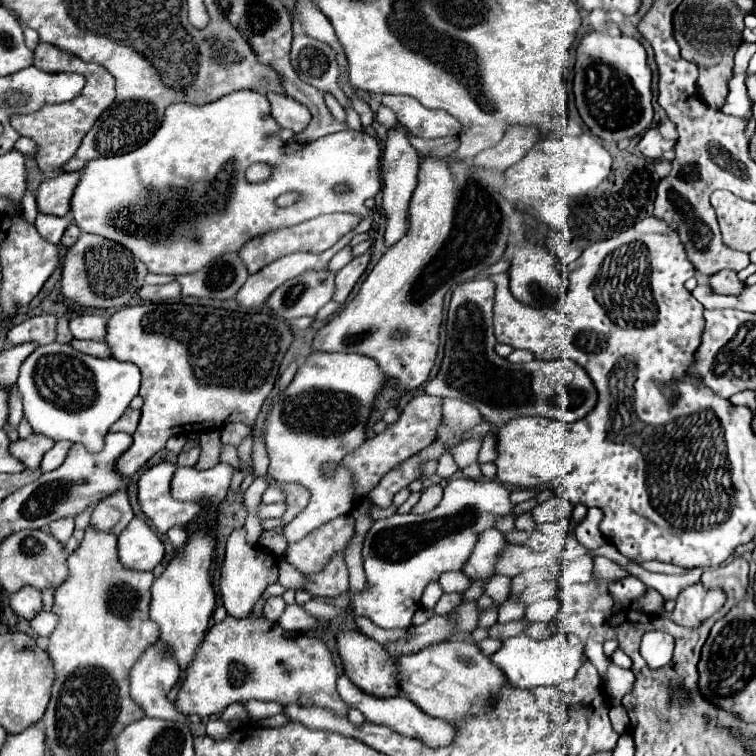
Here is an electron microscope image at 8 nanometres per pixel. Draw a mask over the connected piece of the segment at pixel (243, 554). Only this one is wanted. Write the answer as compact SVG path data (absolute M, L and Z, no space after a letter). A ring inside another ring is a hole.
M244 528L234 530L226 544L226 558L220 572L220 592L224 608L234 618L245 618L250 616L254 604L260 600L268 584L274 584L278 580L278 562L272 554L262 552L262 546L248 546L246 544L246 532Z

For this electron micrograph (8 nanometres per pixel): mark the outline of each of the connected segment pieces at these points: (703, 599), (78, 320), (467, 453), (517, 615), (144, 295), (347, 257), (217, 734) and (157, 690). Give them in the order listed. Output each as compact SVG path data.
M696 584L680 592L672 616L668 616L666 612L662 616L670 618L680 626L696 628L704 618L712 616L718 608L722 608L724 600L726 596L720 590L706 590L702 588L702 584Z
M82 314L70 320L70 332L78 340L102 340L106 334L106 320L98 314Z
M481 439L466 440L460 443L453 449L449 450L449 453L453 456L459 469L478 462L478 453L481 448Z
M508 600L502 604L502 608L498 610L498 622L504 624L504 622L512 622L512 620L522 620L524 618L524 608L520 602L514 602L514 600Z
M170 282L164 286L142 286L138 296L146 302L162 302L162 300L170 300L170 298L178 298L180 296L180 284L178 282Z
M346 246L346 248L342 248L342 250L330 260L328 272L338 272L338 270L344 268L350 260L352 260L352 250L350 250L350 246Z
M210 718L206 724L206 734L214 736L214 738L226 738L230 734L230 728L226 722L222 722L218 718Z
M158 642L148 648L142 656L140 662L134 664L134 668L130 670L130 698L144 710L146 716L150 718L162 718L162 720L172 720L181 722L186 716L176 709L176 706L168 700L168 692L174 688L176 680L180 676L178 664L170 658L162 658L158 654Z

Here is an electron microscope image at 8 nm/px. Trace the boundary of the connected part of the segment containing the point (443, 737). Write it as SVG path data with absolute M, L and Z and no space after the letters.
M346 678L344 684L338 686L338 692L340 692L342 700L344 700L350 708L360 710L360 712L366 716L368 722L388 726L388 728L392 728L394 732L402 734L402 736L410 736L410 738L424 740L428 746L444 746L444 744L450 744L450 742L454 740L454 728L452 728L446 720L428 716L428 714L422 712L414 702L410 702L406 696L376 698L376 696L370 696L370 694L366 694L366 692L362 692L360 688L356 688L348 678Z

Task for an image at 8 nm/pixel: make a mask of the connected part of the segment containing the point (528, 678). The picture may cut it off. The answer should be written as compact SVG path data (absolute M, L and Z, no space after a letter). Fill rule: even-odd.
M526 634L512 636L502 642L500 650L492 654L492 662L504 672L504 676L516 684L518 688L534 688L534 686L552 686L574 678L584 658L584 642L578 646L568 644L564 634L556 634L548 640L532 640Z

